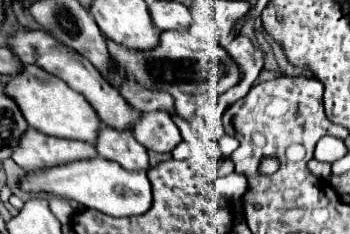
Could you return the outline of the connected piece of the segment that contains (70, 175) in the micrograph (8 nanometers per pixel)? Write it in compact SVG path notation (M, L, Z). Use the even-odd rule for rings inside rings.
M104 157L50 167L40 173L28 173L20 185L24 191L56 193L56 195L74 199L88 209L96 209L96 211L102 211L112 217L142 215L152 205L152 189L150 189L150 181L148 181L146 173L144 171L126 171L118 163L104 159Z

